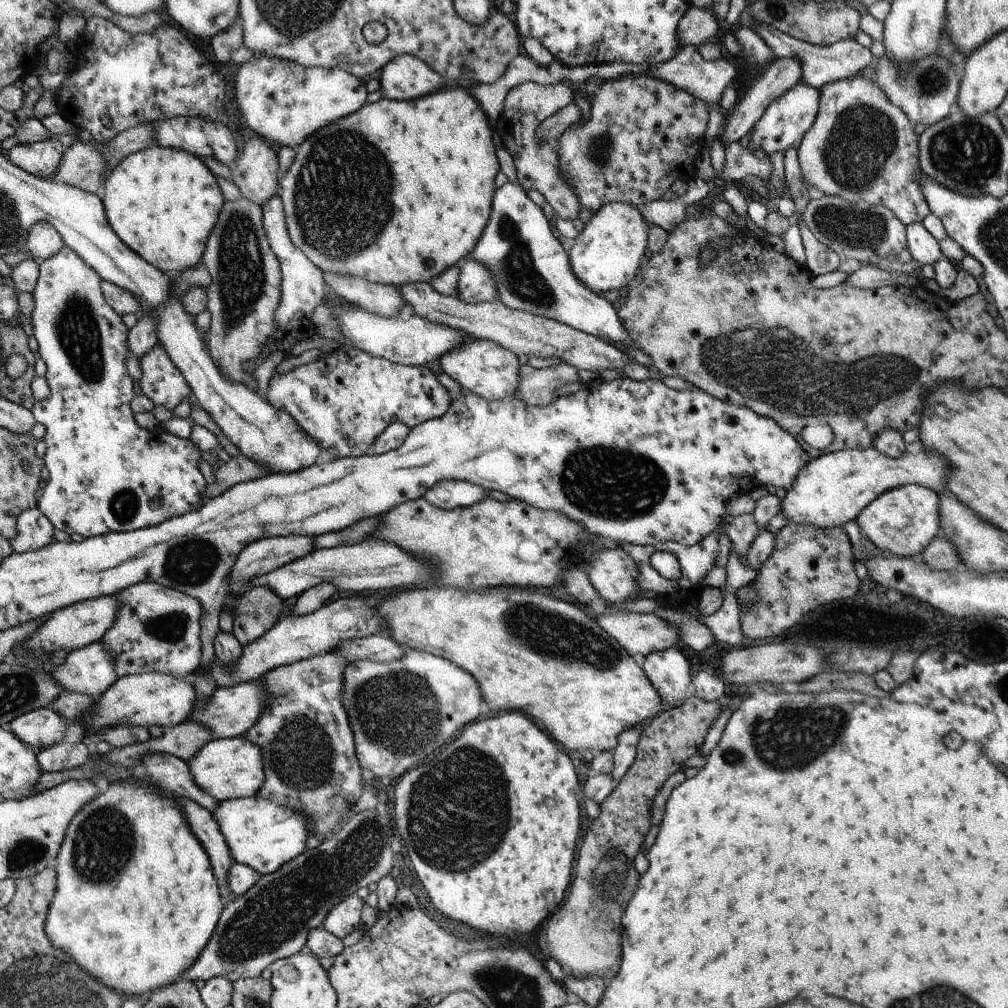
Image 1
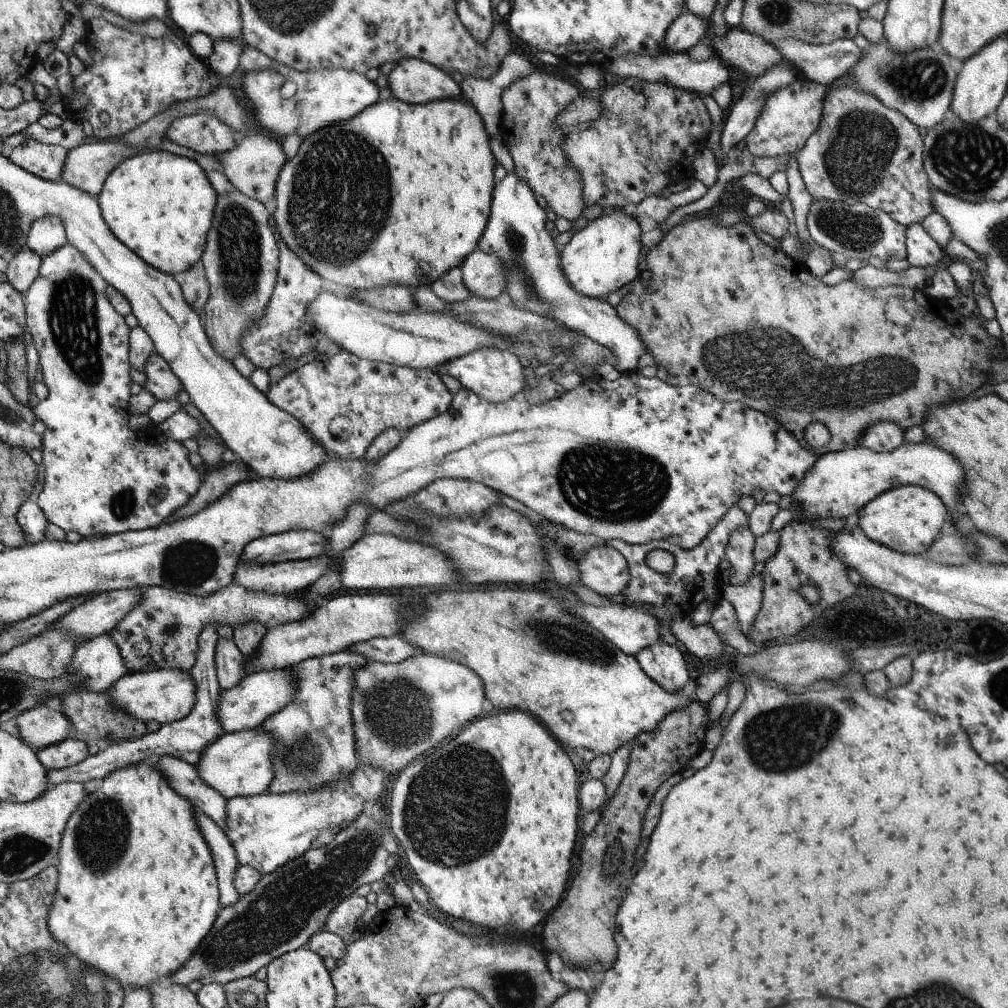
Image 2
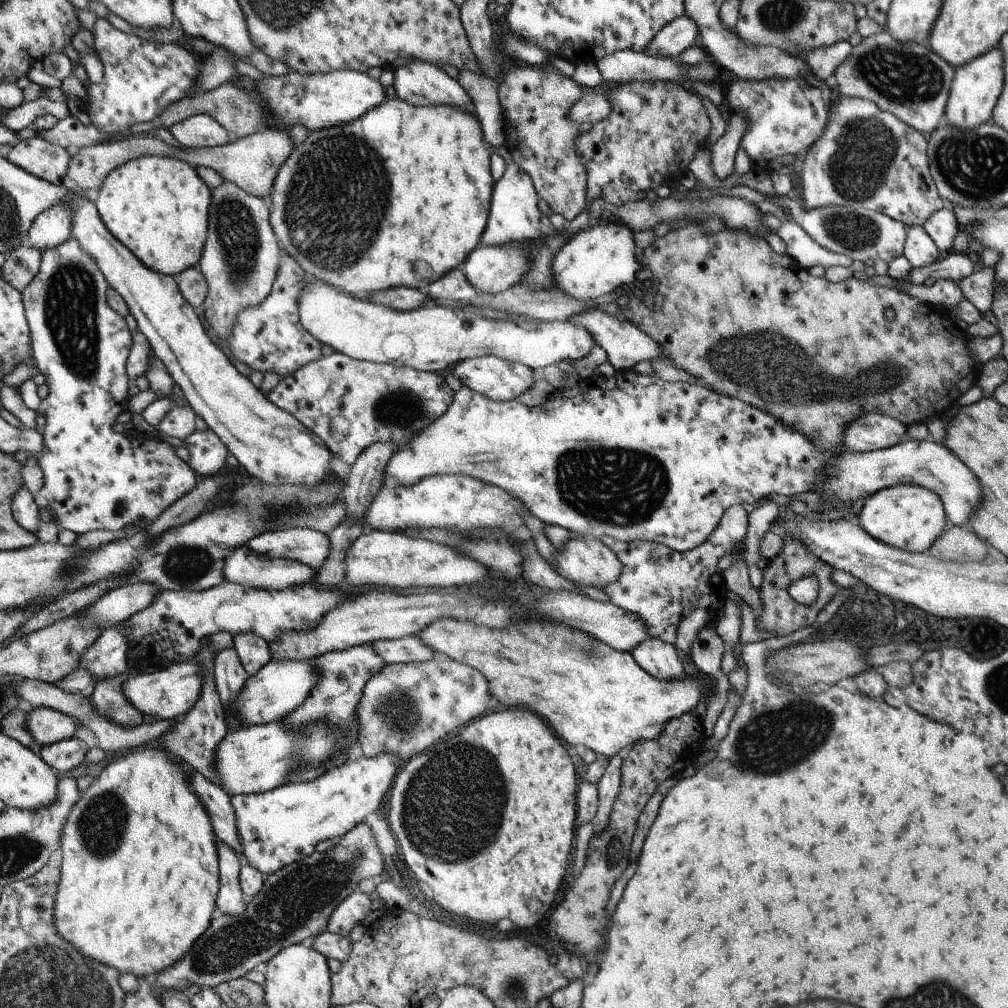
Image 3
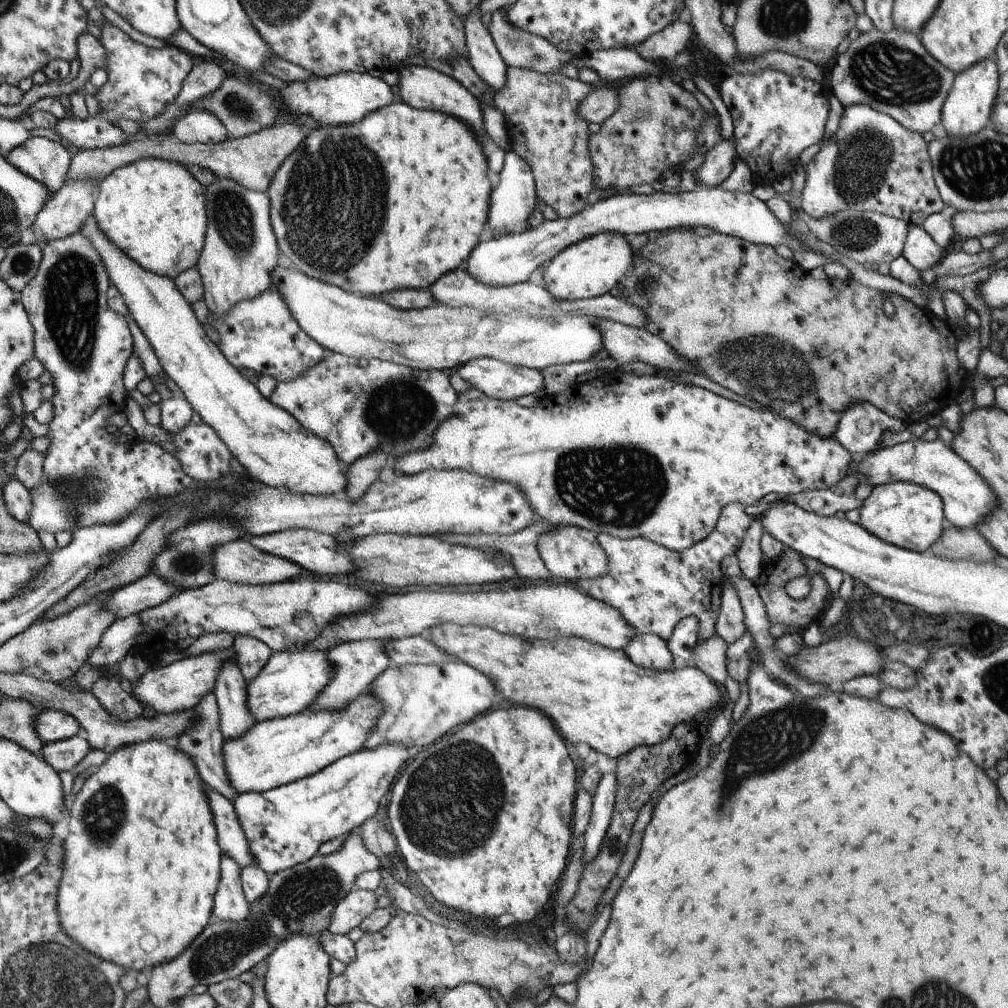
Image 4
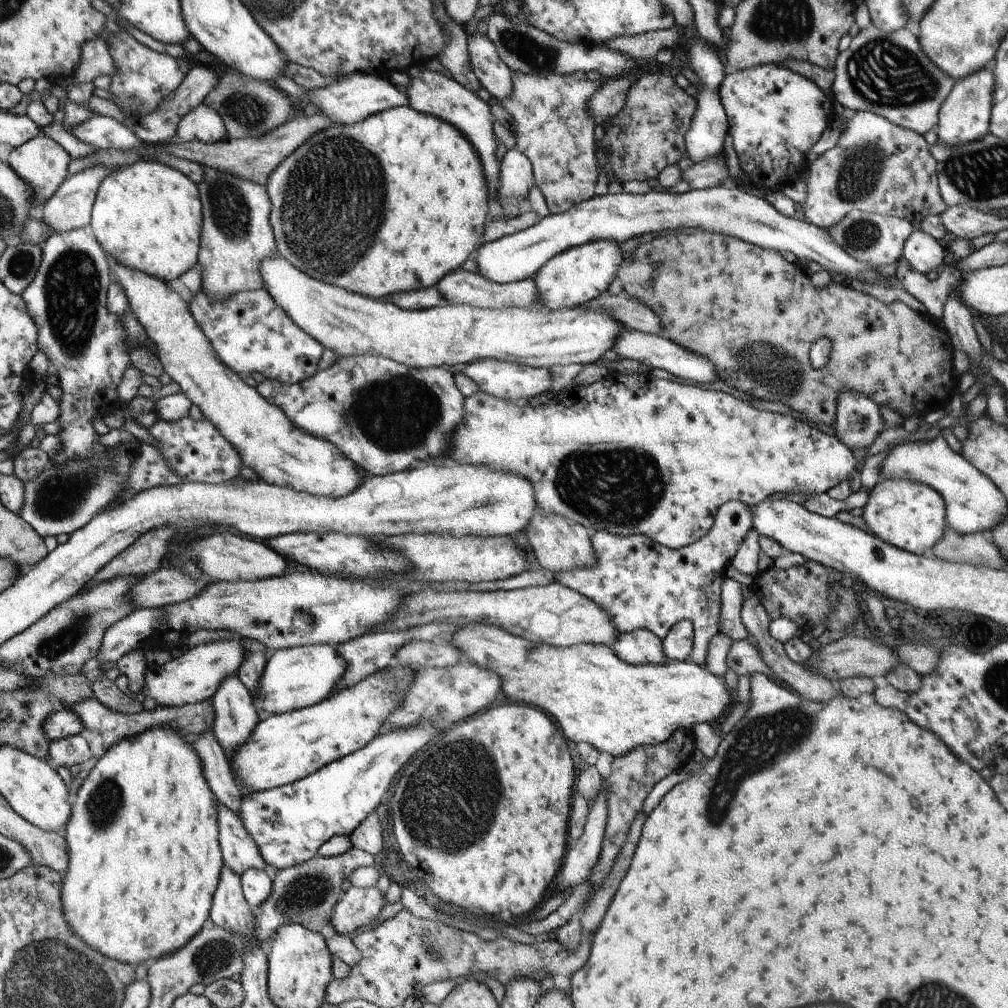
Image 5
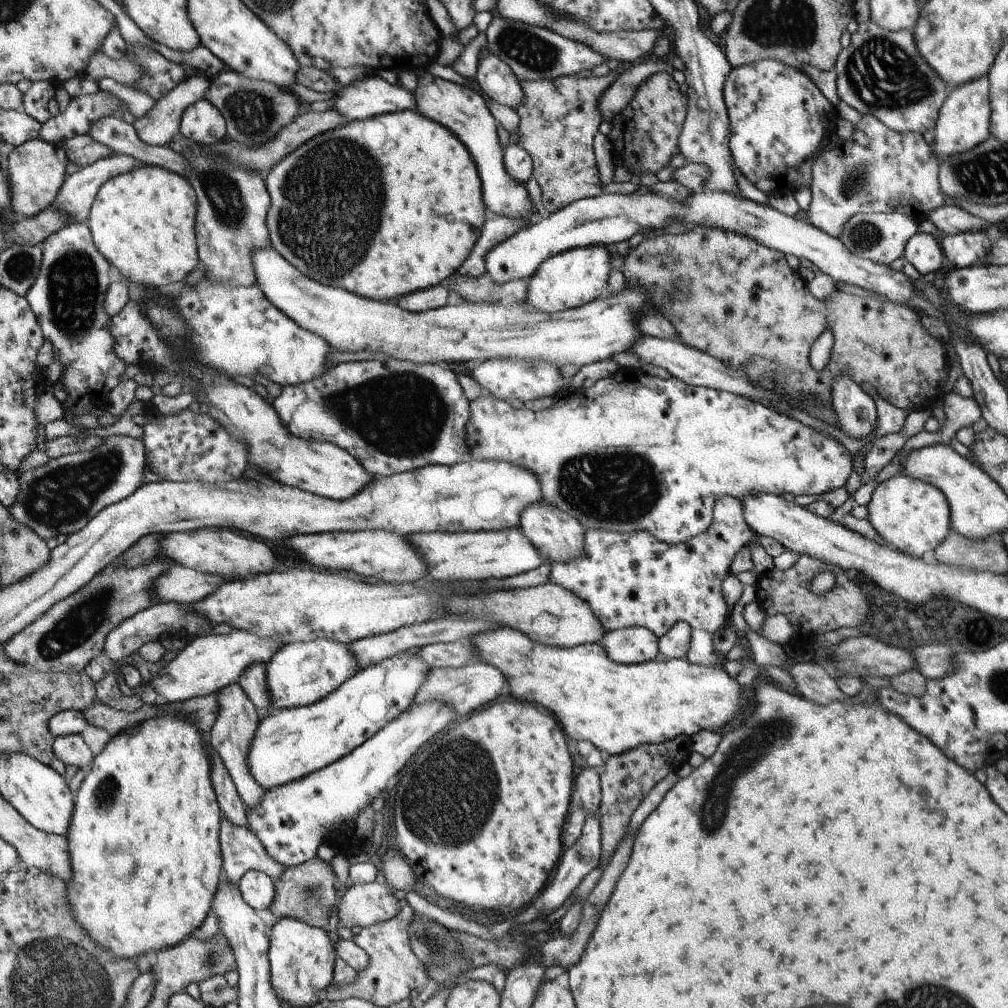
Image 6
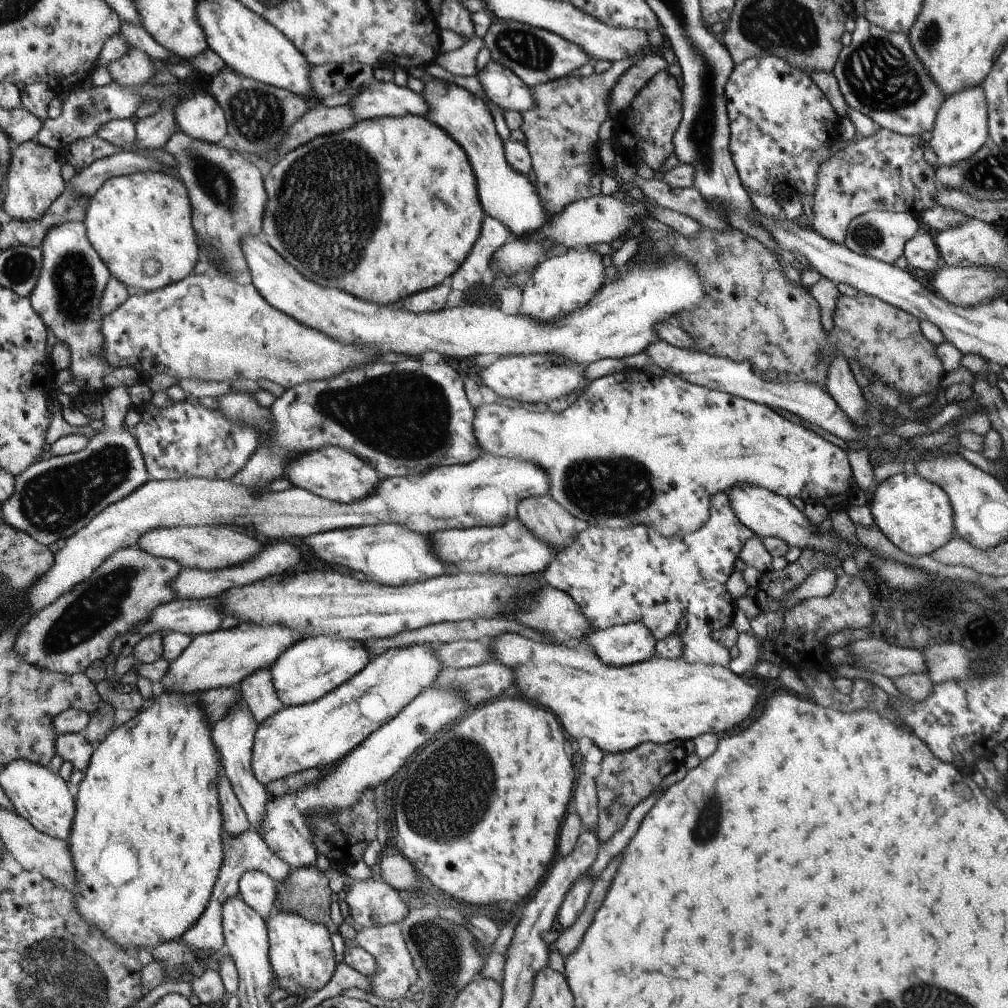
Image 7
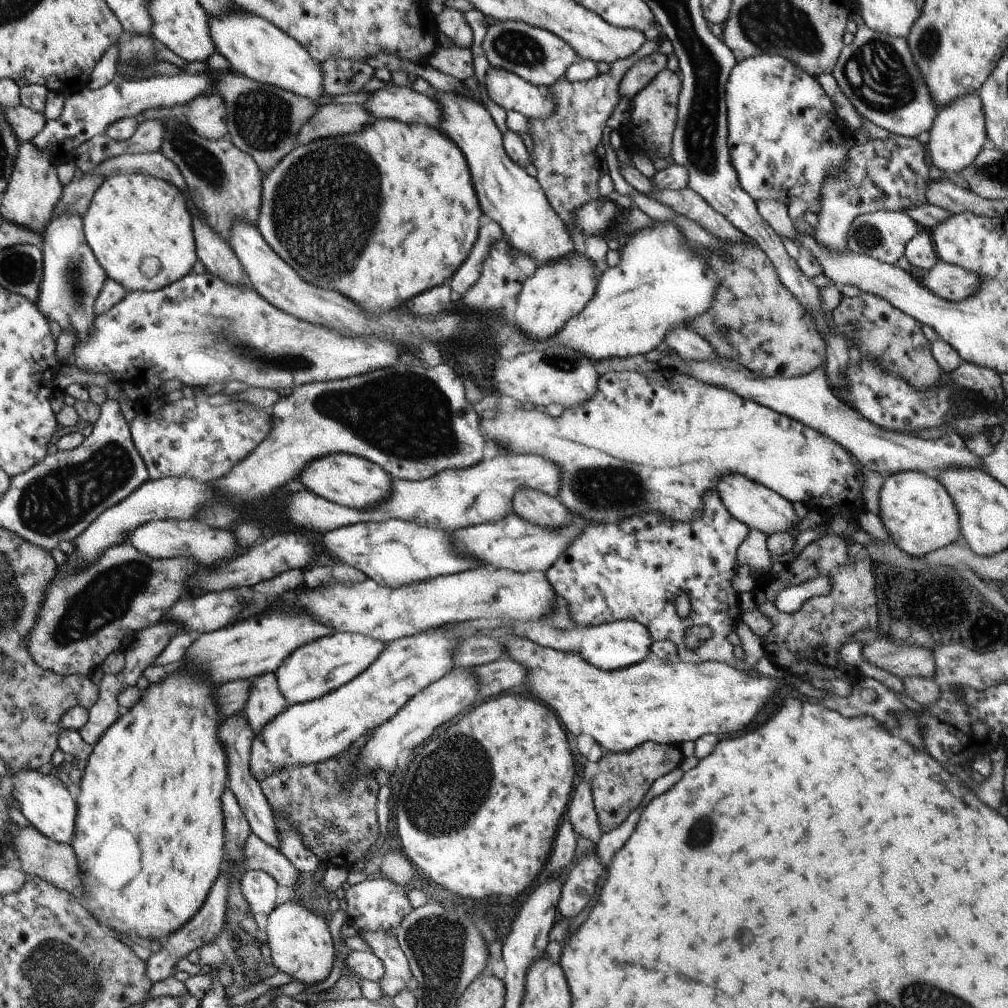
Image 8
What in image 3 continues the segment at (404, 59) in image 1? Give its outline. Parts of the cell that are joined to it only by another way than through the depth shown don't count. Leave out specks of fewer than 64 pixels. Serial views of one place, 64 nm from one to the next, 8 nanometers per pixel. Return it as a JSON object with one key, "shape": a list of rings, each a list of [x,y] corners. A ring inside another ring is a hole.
{"shape":[[[414,60],[398,67],[393,73],[394,90],[402,101],[412,106],[460,106],[460,110],[466,110],[470,114],[476,115],[472,100],[464,92],[460,83],[435,64]]]}

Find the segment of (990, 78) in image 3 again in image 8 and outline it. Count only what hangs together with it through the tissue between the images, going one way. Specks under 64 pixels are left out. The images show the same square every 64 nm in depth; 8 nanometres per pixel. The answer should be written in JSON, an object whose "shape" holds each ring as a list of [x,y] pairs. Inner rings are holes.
{"shape":[[[979,92],[966,94],[956,98],[948,106],[939,108],[929,133],[930,139],[926,148],[930,151],[933,164],[947,176],[956,177],[958,172],[970,166],[979,156],[980,151],[988,145],[984,108],[982,108]]]}

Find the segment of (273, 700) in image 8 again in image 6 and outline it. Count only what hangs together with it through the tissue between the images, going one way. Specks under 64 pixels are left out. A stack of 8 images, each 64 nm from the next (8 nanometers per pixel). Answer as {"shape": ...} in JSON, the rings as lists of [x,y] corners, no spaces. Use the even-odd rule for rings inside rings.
{"shape":[[[256,662],[248,666],[241,680],[238,680],[238,684],[241,684],[244,694],[252,700],[256,707],[270,710],[274,706],[268,690],[267,665],[264,662]]]}

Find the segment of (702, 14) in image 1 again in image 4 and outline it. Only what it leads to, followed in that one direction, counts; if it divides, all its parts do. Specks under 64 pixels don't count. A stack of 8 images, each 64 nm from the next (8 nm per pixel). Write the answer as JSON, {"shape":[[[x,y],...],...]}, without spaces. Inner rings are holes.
{"shape":[[[678,19],[672,24],[668,24],[664,30],[648,36],[642,44],[636,44],[633,49],[644,60],[673,59],[678,53],[687,50],[688,42],[694,32],[694,28],[690,24]]]}

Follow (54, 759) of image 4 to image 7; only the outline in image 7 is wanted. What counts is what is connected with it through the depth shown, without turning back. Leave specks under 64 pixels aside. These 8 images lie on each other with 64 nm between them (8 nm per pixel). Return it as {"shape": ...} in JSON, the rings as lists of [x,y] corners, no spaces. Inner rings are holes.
{"shape":[[[66,733],[58,736],[55,741],[55,749],[64,762],[70,762],[78,770],[88,768],[90,758],[92,758],[93,749],[81,733]]]}

